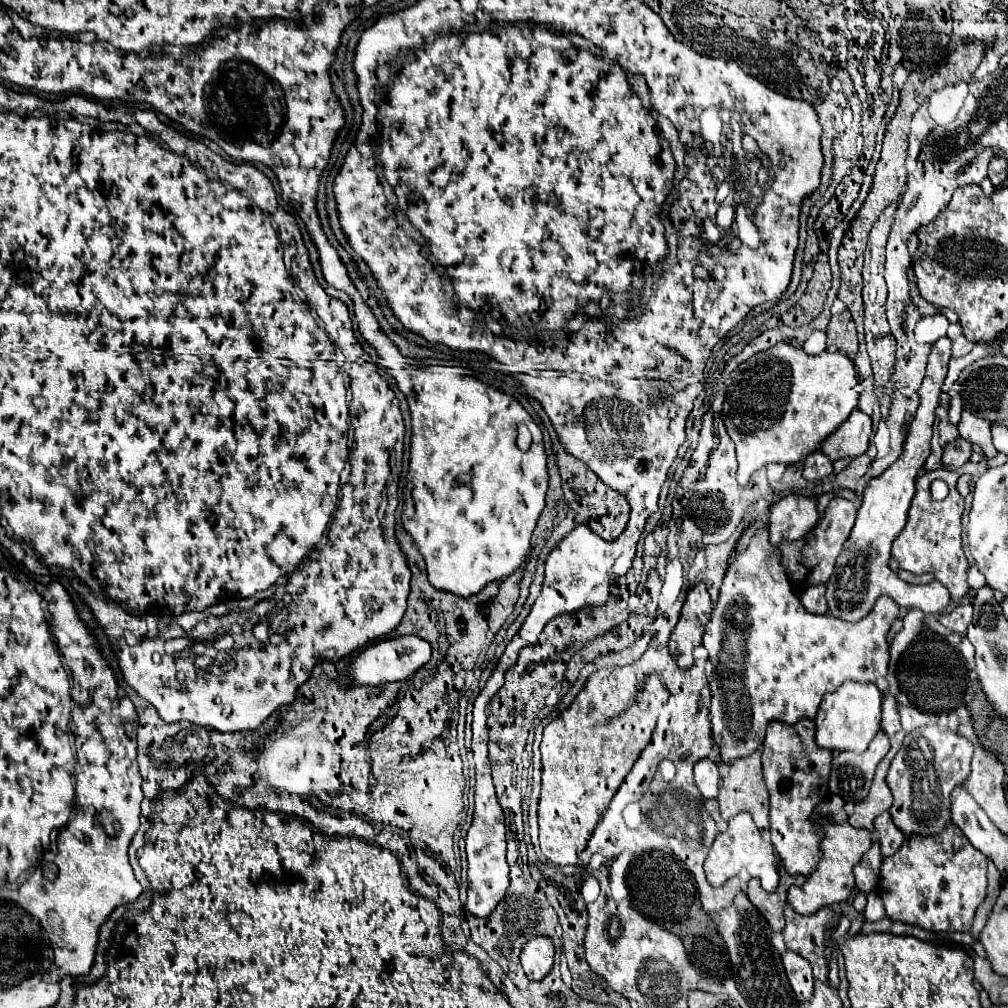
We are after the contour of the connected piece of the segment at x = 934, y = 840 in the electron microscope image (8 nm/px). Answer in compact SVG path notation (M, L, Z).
M947 823L939 835L911 835L897 853L883 859L877 883L877 895L891 921L945 933L969 933L975 911L985 899L985 889L987 857L953 823Z

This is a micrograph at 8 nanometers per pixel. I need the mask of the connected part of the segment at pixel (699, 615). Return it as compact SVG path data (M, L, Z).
M697 583L687 593L685 605L681 609L681 619L669 639L669 653L675 657L679 667L689 669L693 665L693 649L701 645L701 635L711 617L711 611L713 603L705 583Z

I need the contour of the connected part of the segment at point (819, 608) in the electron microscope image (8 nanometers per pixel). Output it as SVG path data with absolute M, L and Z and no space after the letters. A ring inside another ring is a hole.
M809 585L803 595L801 595L801 603L805 605L805 609L811 609L811 613L827 613L827 599L825 599L825 585Z

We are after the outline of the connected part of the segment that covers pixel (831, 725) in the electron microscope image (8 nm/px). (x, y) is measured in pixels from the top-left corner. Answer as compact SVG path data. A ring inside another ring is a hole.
M845 681L837 691L823 697L821 709L815 717L815 741L831 751L855 751L863 753L873 737L881 731L881 703L883 693L873 685L857 685L857 681Z

